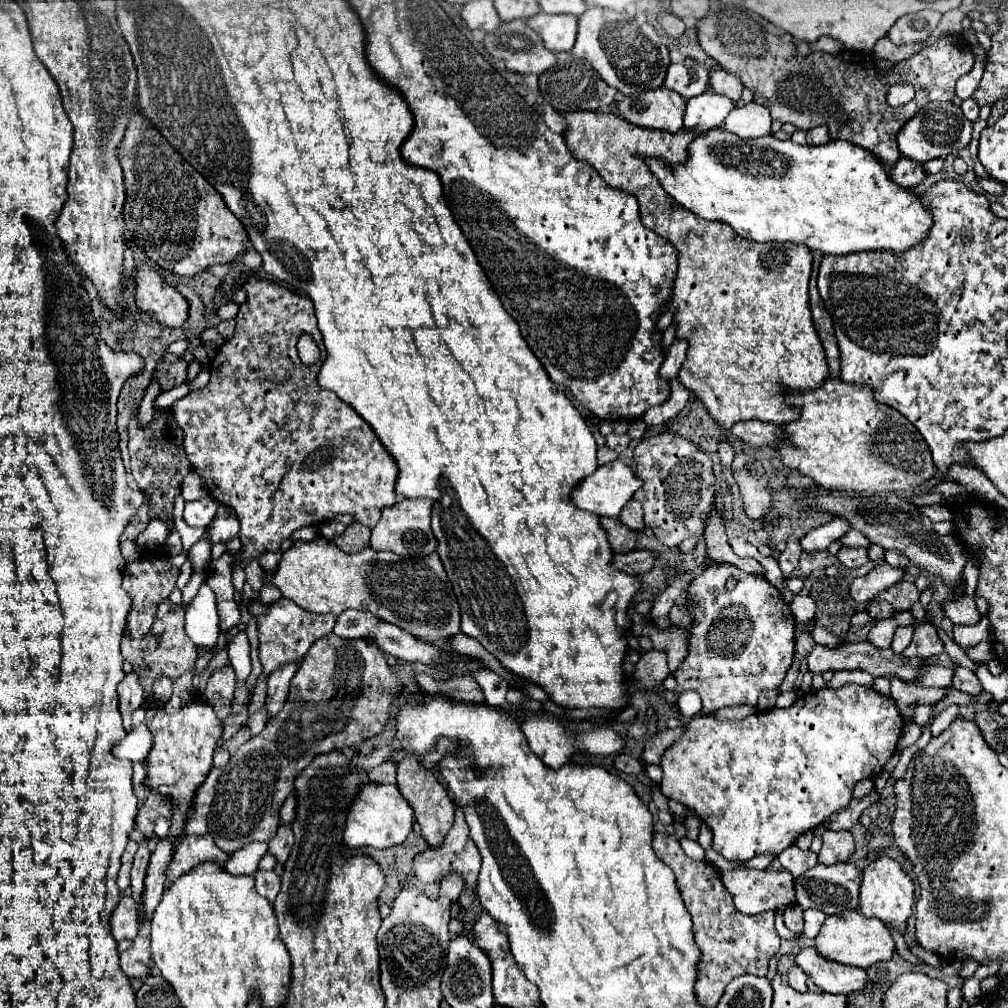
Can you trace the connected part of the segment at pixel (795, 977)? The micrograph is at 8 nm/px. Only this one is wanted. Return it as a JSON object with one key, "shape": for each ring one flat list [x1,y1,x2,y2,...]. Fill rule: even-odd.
{"shape":[[791,967,789,973,787,973,787,977,789,977,789,981,787,981,789,987,793,987,799,993,807,991,807,975,799,967]]}

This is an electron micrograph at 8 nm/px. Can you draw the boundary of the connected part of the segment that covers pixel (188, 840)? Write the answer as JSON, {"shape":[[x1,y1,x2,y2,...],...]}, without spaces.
{"shape":[[185,835,183,843,177,847,171,859,167,880,172,883,183,873,187,873,191,867,195,867,201,861,227,861,227,853,223,853,215,841,207,835]]}

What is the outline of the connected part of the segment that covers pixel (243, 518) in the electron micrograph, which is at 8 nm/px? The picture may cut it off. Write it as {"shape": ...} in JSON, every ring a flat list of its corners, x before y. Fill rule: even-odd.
{"shape":[[249,279,245,285,243,285,245,293,247,293,247,301,239,307,239,313,235,317,237,321,237,327,235,327,235,335,225,341,223,345,217,347,217,353,215,357,211,359,209,363,209,371,211,371,211,379,209,383,199,389,199,391,193,391,189,393,187,397,179,399,173,403,173,413,175,413,175,421,183,427,185,431,185,453,191,461,191,467,205,479,207,483,207,489,211,491,211,495,223,503,223,505,229,505,235,509,237,517,239,517,239,523,241,523,241,531,239,531,239,539,243,543,243,553,241,553,241,561,249,561,253,557,259,557,261,553,265,551,277,551,281,547,281,543,297,529,301,527,311,527,311,525,321,525,329,519,333,519,335,515,339,513,347,513,347,515,353,515,355,521,367,525,367,527,375,527,377,521,381,519,381,511,385,507,391,507,397,503,397,493,395,493,395,485,397,485,397,477,399,477,399,467,397,467,397,461,393,459,393,455,385,449,385,445,379,441,379,437,375,435,375,431,371,429,371,425,359,415,355,413,355,409,351,409,351,405,347,405,345,401,339,401,339,397,335,397,335,393,327,391,327,389,321,389,317,385,317,373,319,373,319,367,321,363,325,361,325,345,323,345,323,339,321,339,321,333,317,329,317,317,315,317,315,307,313,307,313,301,309,297,301,297,285,287,281,287,279,283,275,281,267,281,267,279],[301,333,311,333,315,343,319,345,321,349,321,357,315,365,307,367,301,363,299,355,297,355,297,339]]}

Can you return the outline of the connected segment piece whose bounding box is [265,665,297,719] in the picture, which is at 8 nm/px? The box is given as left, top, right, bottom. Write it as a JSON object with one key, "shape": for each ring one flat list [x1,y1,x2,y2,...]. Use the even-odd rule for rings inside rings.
{"shape":[[283,665,283,669,277,669,267,679,265,709,267,709,269,719,275,717,283,709,283,705,287,701,287,693,289,693,289,681,295,675,295,669,297,669,297,665]]}

